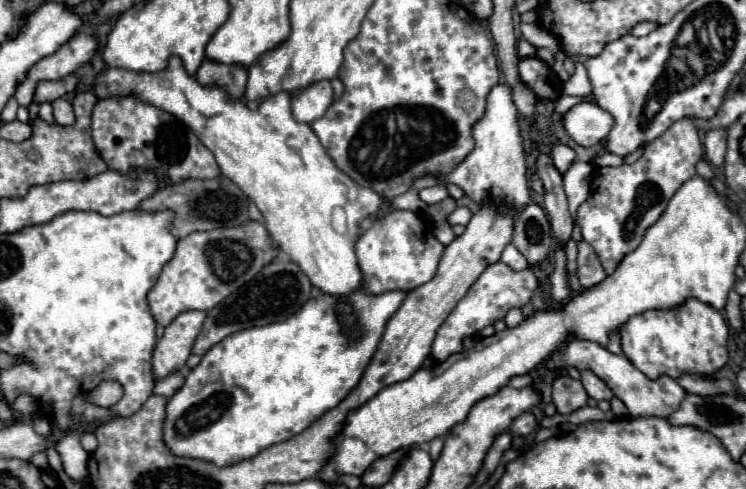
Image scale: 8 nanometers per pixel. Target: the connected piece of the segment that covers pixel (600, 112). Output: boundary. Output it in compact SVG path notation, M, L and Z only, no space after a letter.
M578 103L568 113L564 113L562 123L566 133L578 145L592 147L602 143L608 137L614 125L614 119L596 103Z

